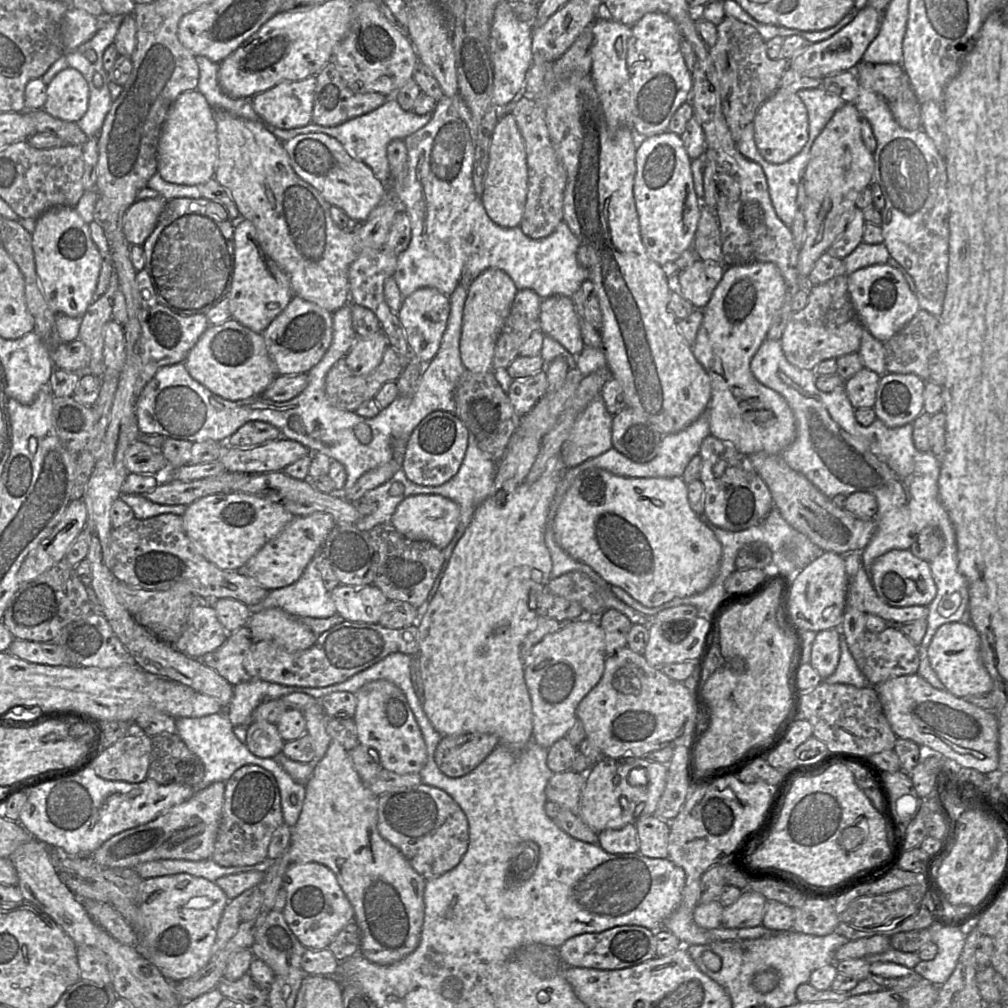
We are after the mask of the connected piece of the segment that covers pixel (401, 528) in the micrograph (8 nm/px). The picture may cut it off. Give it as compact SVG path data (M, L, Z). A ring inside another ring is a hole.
M437 494L413 495L398 504L391 525L407 539L428 542L443 550L453 539L459 520L460 508L454 501Z

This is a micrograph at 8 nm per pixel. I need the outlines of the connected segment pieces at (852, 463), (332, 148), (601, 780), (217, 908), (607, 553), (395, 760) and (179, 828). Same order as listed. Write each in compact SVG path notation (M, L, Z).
M764 340L750 362L750 369L761 384L780 394L793 412L795 439L781 454L787 465L804 475L830 499L837 494L850 495L854 492L867 492L875 496L878 504L874 517L875 533L860 552L869 577L870 568L878 557L893 549L910 549L918 533L928 525L941 529L944 547L929 561L937 593L927 606L927 629L917 647L917 674L934 688L946 690L931 667L928 647L942 624L968 621L969 590L967 580L958 568L955 531L939 497L940 457L930 451L916 449L912 424L889 428L876 418L868 427L860 425L844 385L831 392L820 391L815 385L815 370L800 369L789 363L780 340Z
M324 133L301 134L283 142L283 147L295 173L313 186L331 206L342 209L353 223L365 221L372 210L384 199L386 184L377 179L366 164L352 157L336 139Z
M604 757L585 774L579 814L594 831L618 829L639 818L653 815L664 792L668 765L646 757Z
M179 873L143 879L143 935L139 935L137 951L172 983L192 977L213 956L218 926L229 901L215 882L204 877Z
M590 468L581 472L565 493L556 511L553 521L554 537L558 545L573 559L591 567L610 586L618 586L645 607L658 607L673 600L705 591L715 579L722 557L722 546L714 532L701 520L691 508L688 500L688 484L682 477L673 478L634 478L615 475L600 468Z
M375 680L364 684L356 693L357 706L353 720L356 725L358 742L374 750L382 768L397 774L419 773L427 761L427 748L408 704L405 694L387 680Z
M217 781L196 791L190 799L160 814L156 819L111 837L90 858L106 868L129 869L159 859L200 861L211 858L223 812L225 786L225 782Z

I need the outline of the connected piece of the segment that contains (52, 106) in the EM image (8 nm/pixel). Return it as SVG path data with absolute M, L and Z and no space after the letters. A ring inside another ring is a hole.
M68 66L58 72L46 89L47 99L43 106L51 116L69 122L78 122L89 107L89 86L85 77L77 69Z

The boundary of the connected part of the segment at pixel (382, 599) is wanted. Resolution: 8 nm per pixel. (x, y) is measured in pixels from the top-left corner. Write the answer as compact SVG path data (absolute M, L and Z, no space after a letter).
M340 584L329 593L337 614L349 622L378 624L388 602L384 594L373 585L353 587Z

